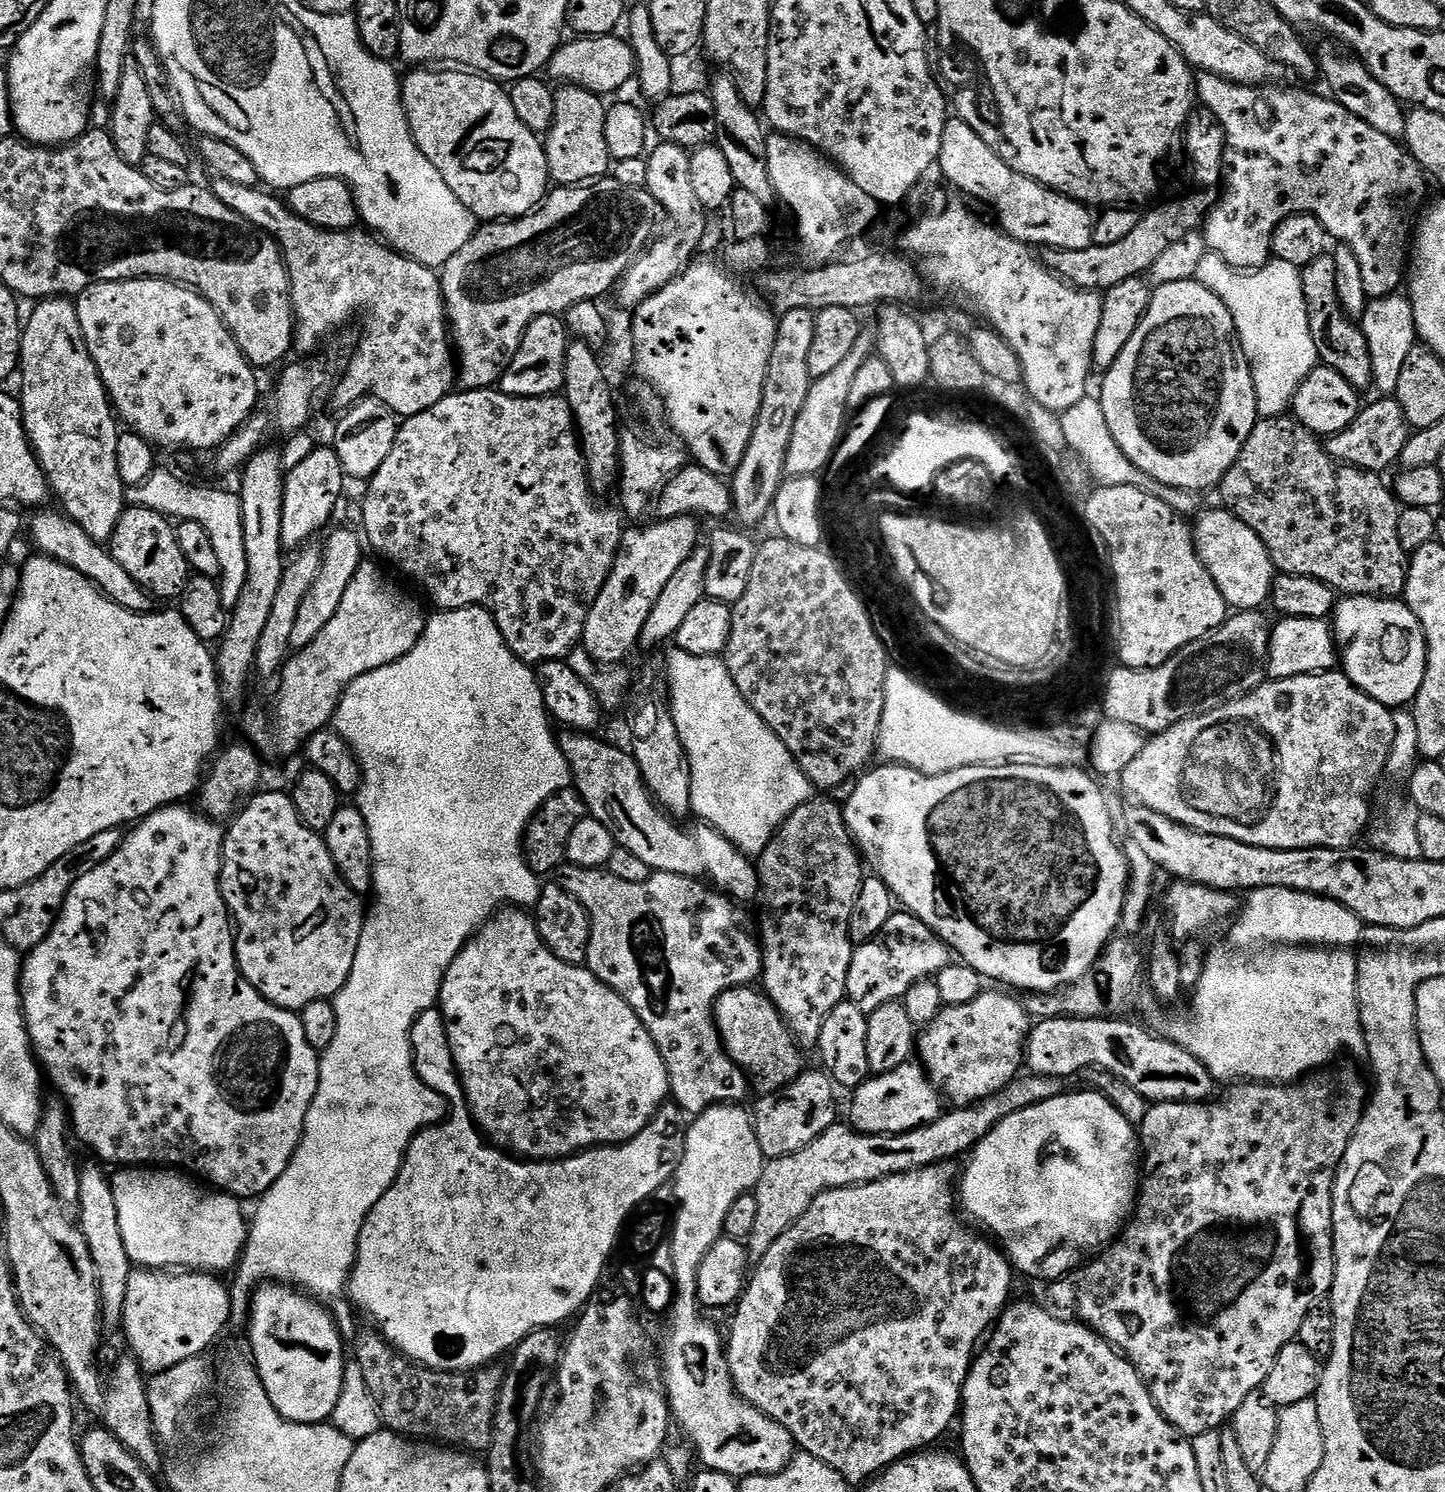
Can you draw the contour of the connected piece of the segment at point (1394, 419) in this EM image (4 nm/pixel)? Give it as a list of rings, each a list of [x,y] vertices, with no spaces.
[[[1376,398],[1373,404],[1365,403],[1360,413],[1338,434],[1327,437],[1326,447],[1332,459],[1348,464],[1352,468],[1360,468],[1364,472],[1377,474],[1387,473],[1391,464],[1395,465],[1402,454],[1402,446],[1406,446],[1410,429],[1406,422],[1406,414],[1402,414],[1402,406],[1395,398]]]

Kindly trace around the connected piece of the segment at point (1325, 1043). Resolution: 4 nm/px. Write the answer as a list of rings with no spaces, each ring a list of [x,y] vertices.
[[[1256,888],[1247,893],[1245,902],[1239,909],[1238,915],[1231,921],[1230,933],[1225,935],[1216,949],[1207,953],[1202,970],[1201,980],[1195,986],[1192,996],[1192,1016],[1172,1016],[1164,1024],[1163,1035],[1173,1040],[1178,1046],[1182,1046],[1210,1074],[1220,1082],[1263,1082],[1266,1084],[1291,1084],[1303,1080],[1305,1076],[1323,1070],[1333,1063],[1332,1060],[1339,1052],[1365,1051],[1364,1030],[1360,1021],[1360,1008],[1356,1005],[1356,958],[1357,953],[1353,951],[1361,943],[1362,925],[1359,918],[1346,906],[1338,902],[1328,900],[1324,896],[1311,896],[1309,892],[1295,892],[1285,888]]]

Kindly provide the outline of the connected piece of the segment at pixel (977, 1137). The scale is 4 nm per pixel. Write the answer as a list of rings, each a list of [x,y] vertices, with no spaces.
[[[1022,1074],[1007,1084],[1002,1091],[987,1096],[977,1104],[963,1105],[952,1112],[943,1113],[932,1123],[916,1128],[914,1131],[903,1132],[900,1135],[870,1135],[857,1132],[851,1125],[842,1125],[842,1122],[832,1124],[830,1130],[824,1132],[808,1147],[804,1147],[796,1154],[786,1155],[780,1159],[769,1161],[760,1175],[759,1182],[754,1189],[755,1202],[757,1202],[757,1219],[750,1238],[746,1242],[746,1253],[749,1261],[758,1262],[774,1246],[774,1242],[785,1232],[798,1217],[809,1208],[810,1202],[826,1189],[846,1188],[850,1185],[868,1184],[870,1181],[881,1180],[898,1173],[912,1172],[914,1169],[925,1168],[926,1165],[943,1163],[961,1154],[965,1155],[975,1148],[993,1129],[998,1122],[1017,1113],[1018,1110],[1028,1109],[1032,1105],[1049,1101],[1050,1098],[1063,1095],[1068,1086],[1061,1076],[1038,1076],[1035,1074]]]

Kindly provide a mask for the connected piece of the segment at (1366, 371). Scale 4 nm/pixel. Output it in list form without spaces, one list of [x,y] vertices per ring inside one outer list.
[[[1325,254],[1314,258],[1310,266],[1300,273],[1302,294],[1306,302],[1306,314],[1310,322],[1310,334],[1314,338],[1314,346],[1319,363],[1326,368],[1338,370],[1350,386],[1357,390],[1371,389],[1372,383],[1372,346],[1369,337],[1359,328],[1357,321],[1348,317],[1338,302],[1338,285],[1334,283],[1334,258]]]

